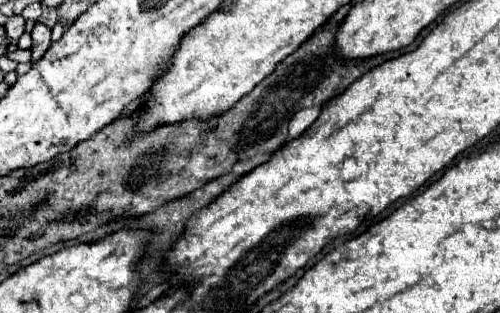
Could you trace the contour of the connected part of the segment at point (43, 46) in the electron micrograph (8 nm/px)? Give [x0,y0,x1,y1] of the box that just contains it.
[32,23,52,61]

